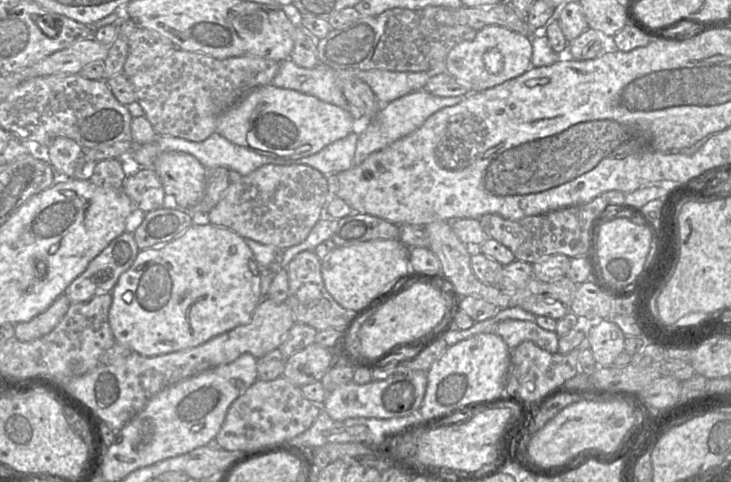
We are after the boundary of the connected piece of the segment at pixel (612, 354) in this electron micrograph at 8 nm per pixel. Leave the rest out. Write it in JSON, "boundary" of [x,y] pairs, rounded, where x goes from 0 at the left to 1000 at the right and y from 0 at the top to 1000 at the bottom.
{"boundary":[[[825,662],[803,680],[800,718],[806,720],[818,759],[837,757],[855,724],[855,693],[834,662]]]}

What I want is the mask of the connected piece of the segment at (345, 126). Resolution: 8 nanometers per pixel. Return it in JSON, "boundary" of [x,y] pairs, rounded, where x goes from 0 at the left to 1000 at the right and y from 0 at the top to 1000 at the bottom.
{"boundary":[[[368,174],[341,191],[304,234],[294,276],[352,320],[398,332],[430,322],[484,272],[487,249],[477,228],[423,195]]]}

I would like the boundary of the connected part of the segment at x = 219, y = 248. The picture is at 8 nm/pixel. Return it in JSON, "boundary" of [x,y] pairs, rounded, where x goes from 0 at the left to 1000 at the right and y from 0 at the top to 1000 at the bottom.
{"boundary":[[[265,452],[263,467],[244,492],[220,510],[192,519],[179,554],[164,571],[152,604],[153,629],[149,641],[149,674],[157,707],[192,737],[208,741],[269,720],[295,697],[338,672],[342,668],[349,639],[360,620],[357,585],[361,575],[361,556],[352,544],[347,525],[331,490],[311,471],[289,465],[283,452]]]}

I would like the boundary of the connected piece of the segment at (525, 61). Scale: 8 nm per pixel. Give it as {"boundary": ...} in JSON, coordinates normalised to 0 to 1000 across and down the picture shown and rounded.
{"boundary":[[[670,52],[653,64],[644,85],[633,85],[613,110],[610,151],[627,170],[643,176],[643,189],[658,191],[706,162],[728,135],[728,77],[717,75],[692,56]]]}

